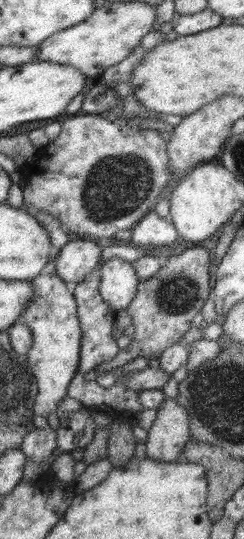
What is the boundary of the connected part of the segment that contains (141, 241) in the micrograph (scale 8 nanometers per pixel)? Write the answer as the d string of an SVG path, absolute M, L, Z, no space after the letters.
M154 210L143 216L131 231L130 242L148 250L156 250L157 246L168 246L179 241L174 224Z

